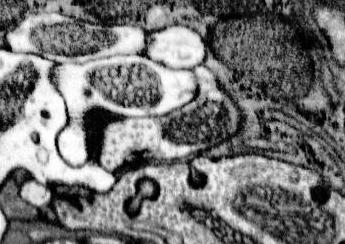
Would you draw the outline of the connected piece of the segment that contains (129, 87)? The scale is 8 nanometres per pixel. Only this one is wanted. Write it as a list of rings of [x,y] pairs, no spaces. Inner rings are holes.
[[[116,55],[86,63],[62,63],[58,69],[54,69],[54,81],[58,83],[60,93],[70,109],[68,125],[58,135],[58,151],[62,159],[74,167],[84,165],[90,159],[90,121],[94,115],[102,113],[106,117],[164,117],[184,107],[198,95],[198,83],[192,69],[170,69],[164,63],[142,55]]]

